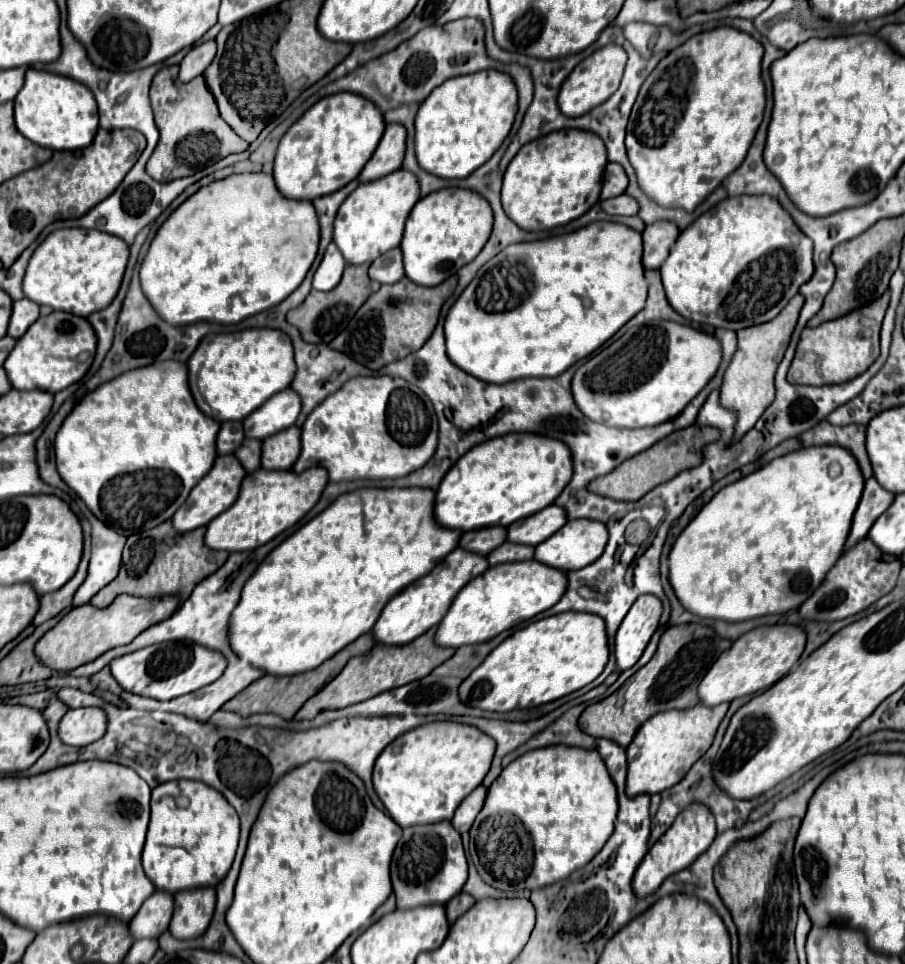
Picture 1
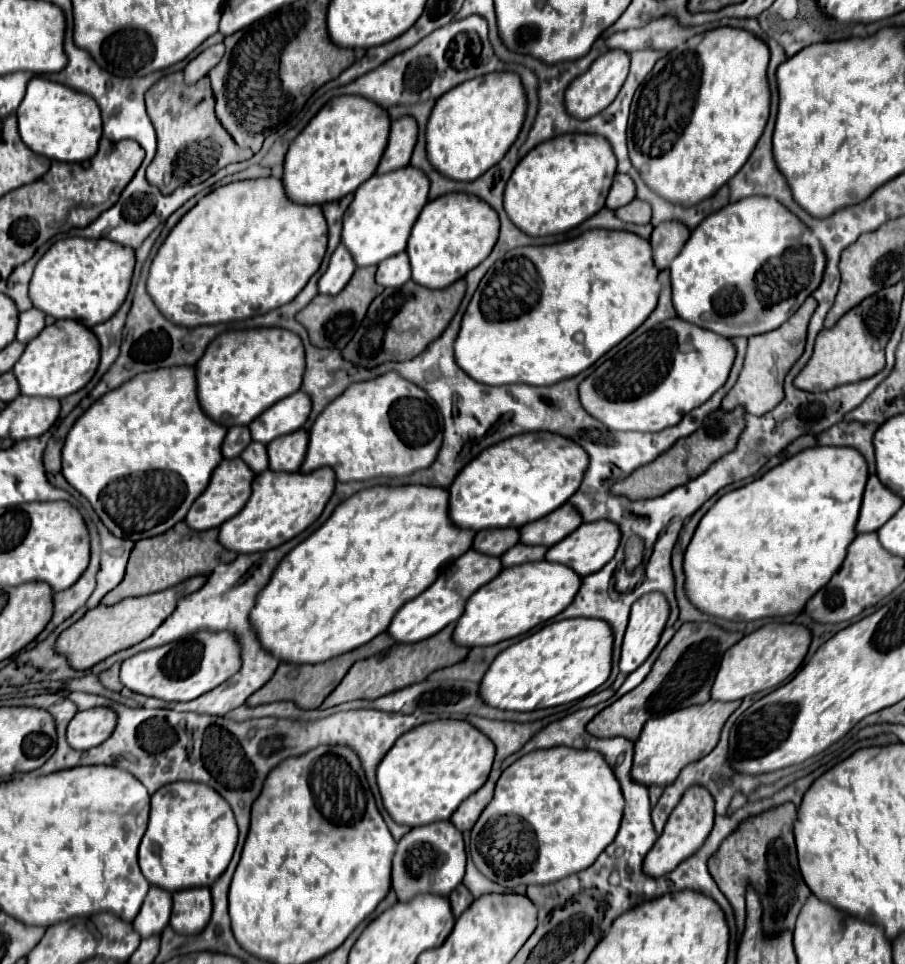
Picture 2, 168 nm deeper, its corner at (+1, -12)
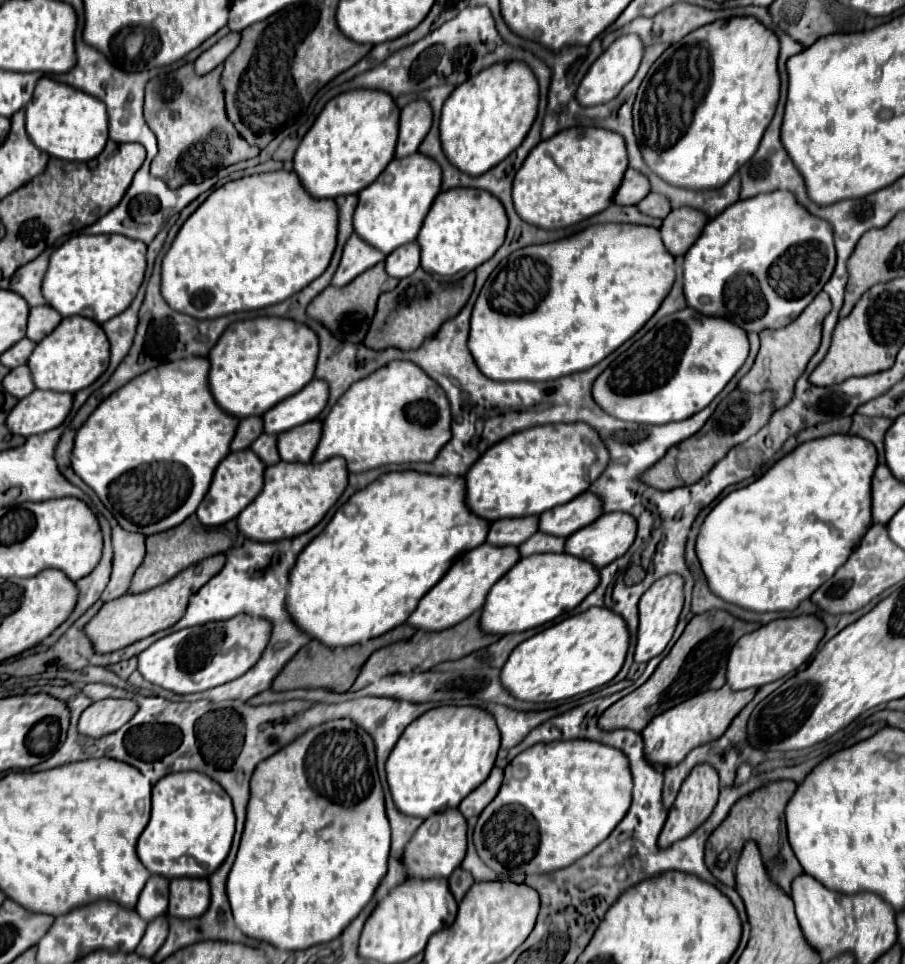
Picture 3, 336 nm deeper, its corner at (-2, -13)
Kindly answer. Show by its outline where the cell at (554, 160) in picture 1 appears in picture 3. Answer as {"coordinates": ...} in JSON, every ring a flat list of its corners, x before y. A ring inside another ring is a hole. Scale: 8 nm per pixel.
{"coordinates":[[574,126,560,130,556,136,542,140,532,148,514,178,514,208,528,224,556,230,582,222,606,210,628,168,626,142,620,134,594,128]]}

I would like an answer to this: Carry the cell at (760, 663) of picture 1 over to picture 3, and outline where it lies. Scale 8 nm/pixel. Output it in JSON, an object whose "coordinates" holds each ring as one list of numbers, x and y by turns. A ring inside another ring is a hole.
{"coordinates":[[802,614,796,618,780,618,774,620,746,636,742,636,728,658,728,674,726,682,734,690,744,688,760,688,768,682,774,682,778,678,784,678,786,674,794,672,798,666,802,666,816,650,820,640,826,634,826,626,820,618,812,614]]}

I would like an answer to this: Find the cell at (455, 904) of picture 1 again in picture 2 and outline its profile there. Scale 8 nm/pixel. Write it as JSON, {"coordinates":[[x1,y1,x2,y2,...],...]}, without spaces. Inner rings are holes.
{"coordinates":[[461,885,457,887,451,895,449,895,449,901,451,901,451,911,453,911,453,917,459,919,459,915,473,903,473,895]]}

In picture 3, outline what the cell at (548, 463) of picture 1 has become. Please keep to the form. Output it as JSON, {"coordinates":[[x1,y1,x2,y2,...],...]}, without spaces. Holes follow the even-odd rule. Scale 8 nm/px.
{"coordinates":[[586,422,534,426,500,440,470,468,466,474,466,504,476,516,490,522,542,514,586,492,608,462,608,448]]}

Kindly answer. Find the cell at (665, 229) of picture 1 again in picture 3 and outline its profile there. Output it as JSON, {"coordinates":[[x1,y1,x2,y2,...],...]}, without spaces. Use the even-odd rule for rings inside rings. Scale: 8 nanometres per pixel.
{"coordinates":[[690,206,676,208,662,222,662,242,666,244,670,254,684,256,702,234,702,228,708,220,710,218,704,212]]}

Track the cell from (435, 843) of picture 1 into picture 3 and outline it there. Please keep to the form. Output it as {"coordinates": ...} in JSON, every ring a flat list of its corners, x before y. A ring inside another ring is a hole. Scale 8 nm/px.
{"coordinates":[[450,808,428,816,418,832,410,838,404,850,404,864,408,876,414,878,448,878,458,864,462,864,466,854,466,818,458,808]]}

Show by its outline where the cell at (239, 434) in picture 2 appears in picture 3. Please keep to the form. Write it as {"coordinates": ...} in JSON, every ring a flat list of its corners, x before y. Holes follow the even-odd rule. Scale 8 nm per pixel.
{"coordinates":[[248,416,240,420,240,426,236,430,236,436,232,440,232,452,248,448,260,434,264,432,264,420,262,416]]}

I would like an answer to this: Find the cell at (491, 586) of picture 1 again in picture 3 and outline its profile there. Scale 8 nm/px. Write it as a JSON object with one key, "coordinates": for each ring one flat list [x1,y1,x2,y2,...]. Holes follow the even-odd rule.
{"coordinates":[[566,552,538,554,522,558,490,590,482,608,482,628,494,634,514,634,542,626,560,614,574,610,600,584,600,570,588,560,578,560]]}

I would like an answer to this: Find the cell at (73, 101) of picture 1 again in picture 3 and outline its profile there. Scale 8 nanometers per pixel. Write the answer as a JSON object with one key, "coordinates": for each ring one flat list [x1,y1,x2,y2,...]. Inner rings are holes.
{"coordinates":[[42,76,36,84,30,104,26,106,26,132,30,140,50,156,80,162,92,160,104,150,108,140,106,106,82,90]]}

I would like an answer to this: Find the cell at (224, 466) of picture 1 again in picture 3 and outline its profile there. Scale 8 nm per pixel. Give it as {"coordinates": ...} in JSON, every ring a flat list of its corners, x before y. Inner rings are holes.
{"coordinates":[[250,448,240,452,230,452,218,464,210,490,206,492,202,504,196,510,198,520,204,526,220,526,220,524,226,524,228,520,234,520,260,494,264,486,264,470,266,470,266,464]]}

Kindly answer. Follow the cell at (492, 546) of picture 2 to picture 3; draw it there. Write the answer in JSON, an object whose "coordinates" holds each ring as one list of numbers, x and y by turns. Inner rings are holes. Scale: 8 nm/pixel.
{"coordinates":[[524,516,518,520,494,520,486,542,494,546,520,546,534,532,538,532,538,520,538,516]]}

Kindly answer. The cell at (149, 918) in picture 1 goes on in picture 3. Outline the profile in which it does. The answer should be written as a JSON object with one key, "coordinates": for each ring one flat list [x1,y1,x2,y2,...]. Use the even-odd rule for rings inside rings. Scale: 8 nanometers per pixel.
{"coordinates":[[150,876,146,882,146,888,140,892,136,912,150,922,154,916,166,914,168,908,168,882,164,876]]}

